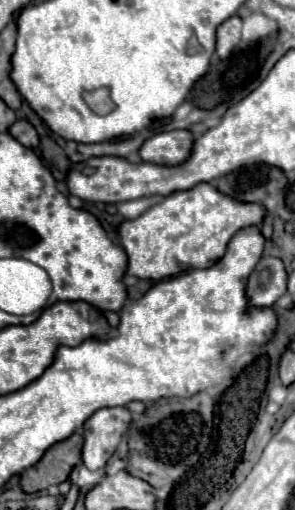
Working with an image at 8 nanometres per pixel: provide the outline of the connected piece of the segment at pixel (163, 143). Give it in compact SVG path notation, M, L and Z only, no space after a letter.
M190 131L158 133L142 145L140 157L146 163L176 167L190 157L192 145L194 145L194 135Z

